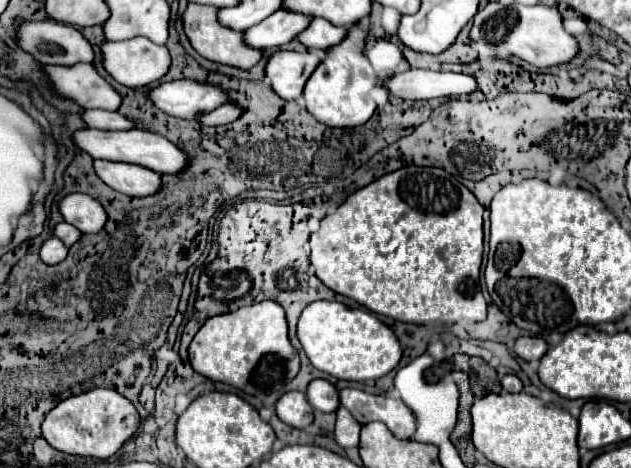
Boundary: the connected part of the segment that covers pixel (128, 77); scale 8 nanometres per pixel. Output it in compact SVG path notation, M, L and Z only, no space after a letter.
M148 38L104 42L104 68L124 86L148 86L160 80L170 68L170 52Z

